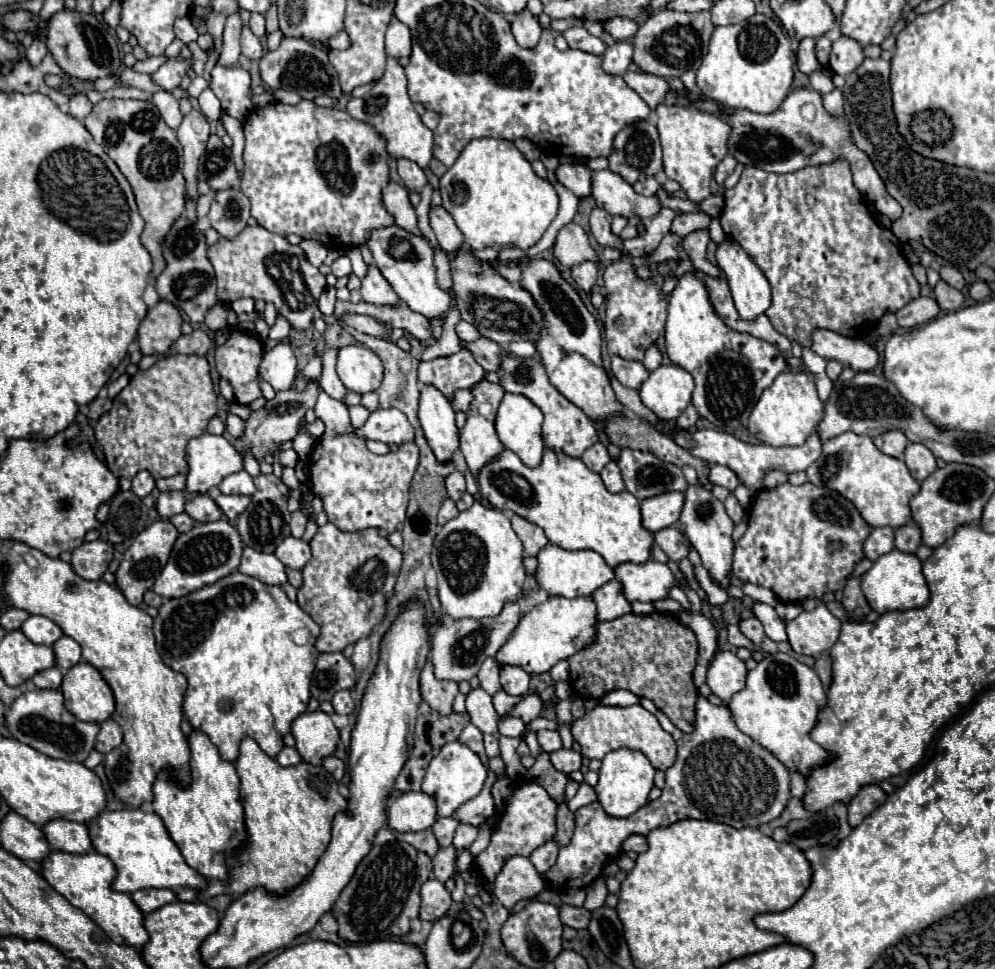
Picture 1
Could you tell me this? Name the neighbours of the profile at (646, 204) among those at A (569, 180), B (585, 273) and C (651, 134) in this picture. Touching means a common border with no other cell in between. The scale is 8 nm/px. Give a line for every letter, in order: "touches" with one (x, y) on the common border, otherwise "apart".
A: touches (591, 183)
B: apart
C: touches (620, 176)

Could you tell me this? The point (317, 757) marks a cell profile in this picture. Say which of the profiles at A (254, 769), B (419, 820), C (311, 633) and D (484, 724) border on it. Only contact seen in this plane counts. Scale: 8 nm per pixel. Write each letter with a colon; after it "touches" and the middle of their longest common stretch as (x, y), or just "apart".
A: touches (311, 763)
B: apart
C: touches (295, 718)
D: apart

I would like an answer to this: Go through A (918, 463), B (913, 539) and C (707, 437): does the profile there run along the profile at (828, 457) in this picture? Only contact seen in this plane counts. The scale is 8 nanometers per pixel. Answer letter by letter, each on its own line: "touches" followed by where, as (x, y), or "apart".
A: touches (909, 471)
B: touches (903, 525)
C: touches (816, 458)

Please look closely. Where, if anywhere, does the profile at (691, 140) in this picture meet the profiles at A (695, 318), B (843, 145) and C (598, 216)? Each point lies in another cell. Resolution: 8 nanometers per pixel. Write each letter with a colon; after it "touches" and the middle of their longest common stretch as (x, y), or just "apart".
A: apart
B: touches (729, 131)
C: apart

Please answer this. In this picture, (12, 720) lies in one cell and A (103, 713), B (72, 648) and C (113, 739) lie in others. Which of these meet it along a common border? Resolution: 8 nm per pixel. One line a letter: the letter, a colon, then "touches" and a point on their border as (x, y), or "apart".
A: touches (73, 713)
B: apart
C: touches (96, 736)

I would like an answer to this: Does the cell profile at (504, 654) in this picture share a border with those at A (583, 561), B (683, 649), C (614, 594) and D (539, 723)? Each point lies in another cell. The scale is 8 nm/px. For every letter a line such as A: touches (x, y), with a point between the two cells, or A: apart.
A: touches (570, 597)
B: touches (588, 644)
C: touches (595, 607)
D: apart

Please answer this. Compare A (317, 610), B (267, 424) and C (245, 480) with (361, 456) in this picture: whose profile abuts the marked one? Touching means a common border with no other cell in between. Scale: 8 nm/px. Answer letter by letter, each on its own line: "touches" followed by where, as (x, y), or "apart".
A: touches (358, 531)
B: touches (317, 399)
C: apart

